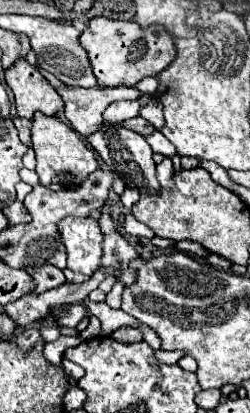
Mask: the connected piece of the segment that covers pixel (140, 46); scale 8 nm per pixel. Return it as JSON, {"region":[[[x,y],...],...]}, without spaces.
{"region":[[[92,18],[86,30],[80,34],[80,44],[88,52],[92,74],[98,78],[100,88],[116,86],[134,86],[146,76],[156,76],[164,70],[174,58],[176,48],[174,40],[162,26],[140,28],[134,20],[110,20],[110,18]]]}

